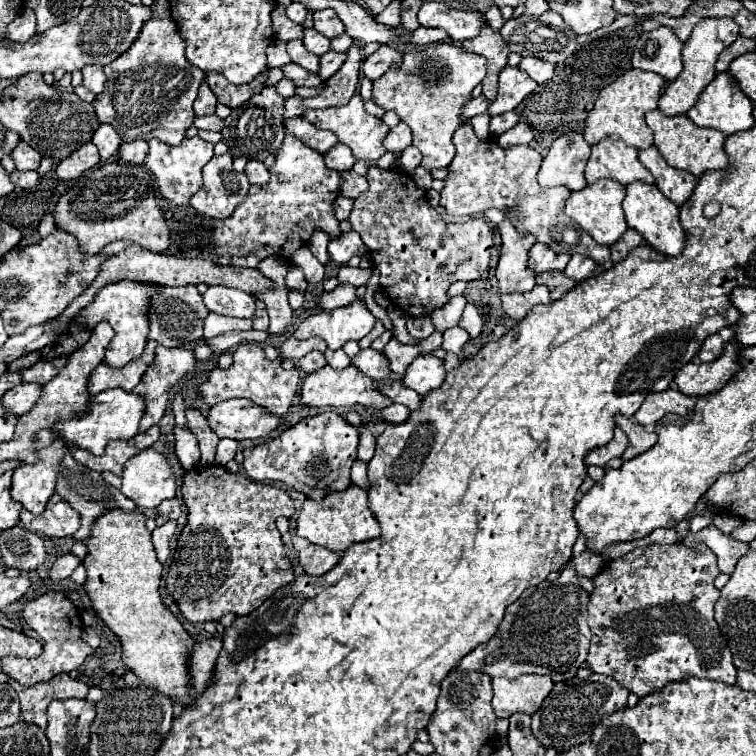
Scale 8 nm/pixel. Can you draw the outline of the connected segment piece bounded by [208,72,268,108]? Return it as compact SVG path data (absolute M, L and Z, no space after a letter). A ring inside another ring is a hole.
M210 72L208 74L208 84L216 92L218 102L220 104L226 104L230 108L240 108L246 100L250 100L250 96L258 94L266 86L266 80L268 80L268 76L266 74L260 74L252 82L246 82L246 84L238 84L236 86L236 84L230 84L218 72Z

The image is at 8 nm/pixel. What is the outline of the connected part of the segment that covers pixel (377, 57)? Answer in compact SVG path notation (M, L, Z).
M380 46L372 56L368 56L362 64L362 74L368 80L376 80L386 74L390 68L398 68L402 60L402 52L394 50L392 46Z

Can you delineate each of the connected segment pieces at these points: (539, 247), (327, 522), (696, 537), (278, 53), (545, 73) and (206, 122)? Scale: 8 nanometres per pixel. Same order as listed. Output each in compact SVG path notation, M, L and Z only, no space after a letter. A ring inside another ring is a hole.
M534 244L528 258L528 268L536 274L550 270L564 270L570 260L570 254L556 254L546 244Z
M352 484L344 492L330 492L322 502L306 500L302 506L300 518L298 518L296 532L298 532L298 536L306 538L308 542L312 542L316 546L324 546L332 552L342 554L354 542L368 542L368 540L378 538L380 524L368 508L368 492Z
M706 526L704 530L700 530L696 534L686 534L682 542L690 548L696 548L696 544L706 544L718 556L718 566L720 566L720 572L724 572L724 574L732 574L736 562L750 548L748 544L734 540L732 536L720 532L716 526Z
M274 40L274 44L268 46L266 56L268 56L268 68L276 68L276 66L284 66L292 62L286 52L286 42L282 40Z
M532 56L532 58L524 58L518 68L522 68L524 72L528 72L528 76L534 78L536 82L544 84L544 82L548 82L548 80L552 78L556 64L550 64L550 62L546 62L546 60L538 60L538 58Z
M198 116L194 118L194 126L200 128L200 130L214 130L214 132L220 132L224 128L224 120L220 120L218 116Z

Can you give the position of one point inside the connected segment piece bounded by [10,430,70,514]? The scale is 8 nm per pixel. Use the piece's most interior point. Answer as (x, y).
(32, 486)

